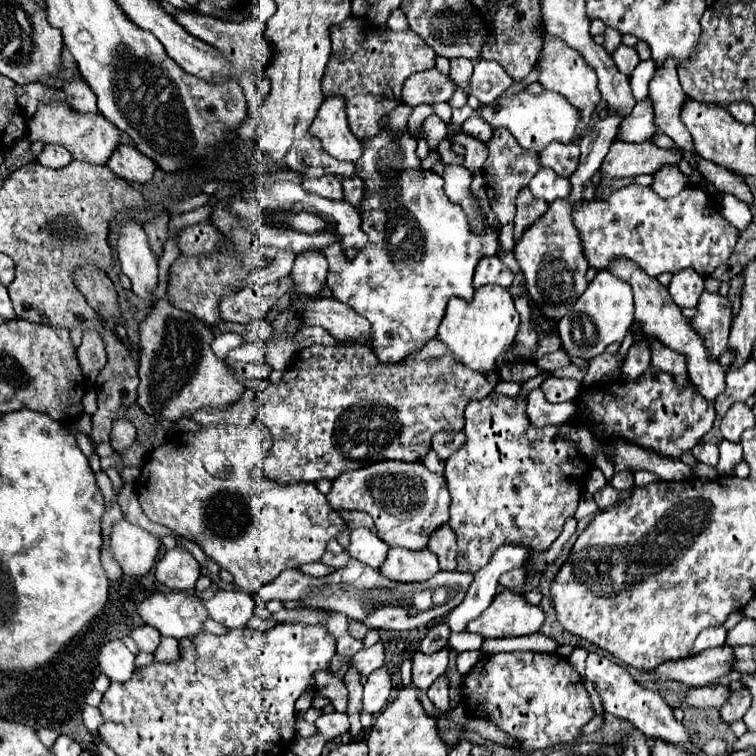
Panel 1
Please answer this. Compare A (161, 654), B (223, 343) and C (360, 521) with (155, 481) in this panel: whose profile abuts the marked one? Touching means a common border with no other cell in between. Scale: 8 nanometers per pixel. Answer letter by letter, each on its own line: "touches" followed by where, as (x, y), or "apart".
A: apart
B: apart
C: touches (345, 520)

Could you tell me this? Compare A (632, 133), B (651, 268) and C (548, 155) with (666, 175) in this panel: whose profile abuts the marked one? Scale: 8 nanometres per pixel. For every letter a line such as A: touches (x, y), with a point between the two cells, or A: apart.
A: apart
B: touches (667, 197)
C: apart

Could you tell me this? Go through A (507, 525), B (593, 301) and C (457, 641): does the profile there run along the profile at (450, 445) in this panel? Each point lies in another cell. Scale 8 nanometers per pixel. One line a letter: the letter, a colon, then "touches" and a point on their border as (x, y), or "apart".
A: touches (458, 449)
B: apart
C: apart

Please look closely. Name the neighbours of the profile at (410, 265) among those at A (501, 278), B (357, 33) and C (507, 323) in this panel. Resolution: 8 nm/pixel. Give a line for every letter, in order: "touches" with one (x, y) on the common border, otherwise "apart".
A: touches (476, 266)
B: touches (380, 122)
C: touches (446, 306)

